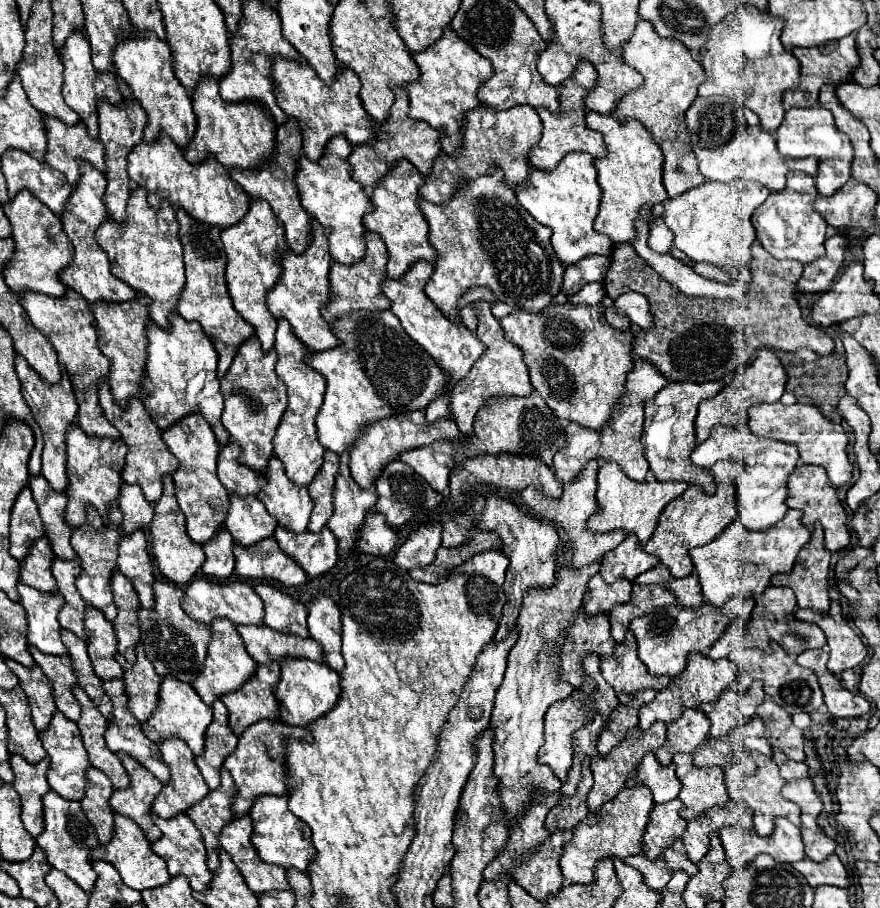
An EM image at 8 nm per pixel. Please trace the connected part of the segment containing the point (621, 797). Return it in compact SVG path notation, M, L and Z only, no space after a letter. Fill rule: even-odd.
M634 785L634 787L624 787L612 801L606 801L598 811L588 813L588 817L584 817L576 827L574 827L574 835L572 841L564 845L564 853L560 857L560 869L564 873L564 879L568 883L592 883L594 881L594 863L602 857L614 857L618 855L620 859L626 859L628 855L640 855L642 853L642 835L650 817L650 811L654 807L652 801L652 793L646 785Z

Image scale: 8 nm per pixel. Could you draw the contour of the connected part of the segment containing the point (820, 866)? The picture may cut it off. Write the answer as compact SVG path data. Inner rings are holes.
M830 855L826 861L822 863L814 863L808 857L804 857L802 861L792 863L792 867L796 871L800 871L806 881L812 887L818 885L834 885L834 887L848 887L848 873L846 867L842 865L842 861L836 855Z

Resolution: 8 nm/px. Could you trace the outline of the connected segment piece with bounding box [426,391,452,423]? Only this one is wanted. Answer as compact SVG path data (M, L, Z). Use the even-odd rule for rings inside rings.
M446 391L440 399L432 401L428 407L426 407L426 419L432 423L440 417L452 417L450 409L448 409L448 401L450 401L450 391Z

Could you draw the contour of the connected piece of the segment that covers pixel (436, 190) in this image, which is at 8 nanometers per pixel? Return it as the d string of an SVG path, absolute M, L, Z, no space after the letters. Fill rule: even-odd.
M478 105L466 111L462 125L462 141L464 141L462 147L452 155L440 153L436 161L432 161L432 169L424 177L424 183L420 187L420 197L442 205L452 197L460 181L474 179L484 173L492 173L490 165L498 165L504 171L504 179L510 187L520 185L528 177L528 151L534 147L528 143L530 141L538 143L540 133L542 133L540 117L536 109L530 105L516 105L514 109L506 109L506 111Z

